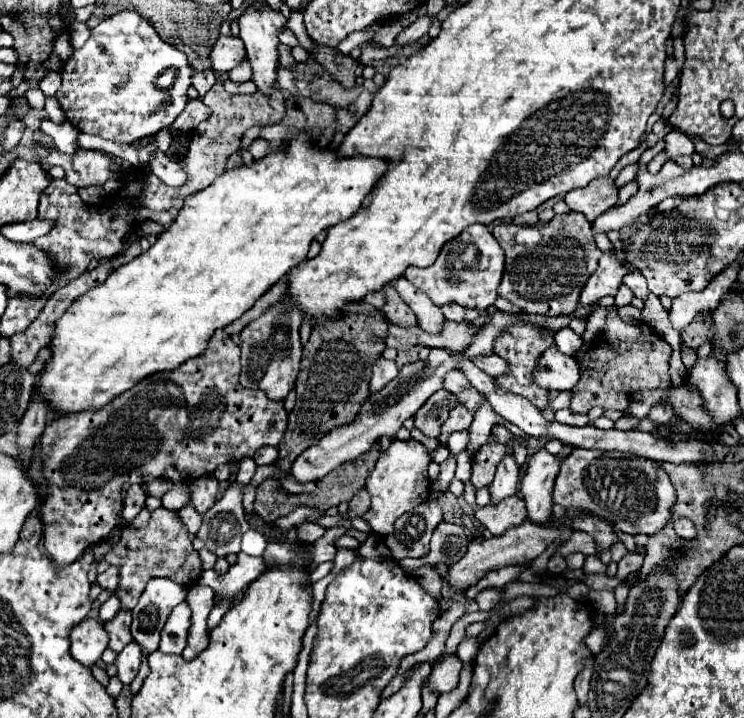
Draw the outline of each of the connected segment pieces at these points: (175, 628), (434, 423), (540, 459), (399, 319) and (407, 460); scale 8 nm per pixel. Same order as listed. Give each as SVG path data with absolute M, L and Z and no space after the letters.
M181 602L173 608L171 616L167 618L163 630L161 630L161 642L159 650L167 654L181 654L187 644L187 630L191 622L191 608L187 602Z
M443 388L443 390L435 392L435 394L417 410L417 414L415 414L415 426L417 426L425 436L431 436L431 438L437 438L437 436L439 436L439 418L441 418L441 422L443 422L443 418L445 418L445 414L443 414L443 410L441 410L443 400L447 400L447 402L453 400L453 406L457 406L457 402L459 402L455 394L451 394L449 390Z
M545 448L535 452L527 460L527 470L521 478L521 492L527 504L529 518L537 524L545 524L551 518L551 506L553 506L551 492L559 468L561 458L549 454Z
M391 284L383 288L383 294L385 294L385 306L381 308L381 312L387 316L387 320L401 324L401 326L411 326L417 322L413 310L401 300L401 296L395 292Z
M393 438L389 448L379 456L375 470L367 476L365 488L371 494L371 508L365 514L365 520L371 524L371 530L387 536L391 534L395 528L395 520L399 516L403 516L407 510L415 508L417 504L421 504L423 500L429 498L429 476L427 476L427 466L429 466L431 458L429 452L425 450L423 444L419 444L417 440L399 440Z

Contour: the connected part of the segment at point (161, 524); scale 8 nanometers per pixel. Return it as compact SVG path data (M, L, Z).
M157 508L147 526L139 530L125 530L121 540L109 550L105 556L109 564L119 564L121 574L119 574L119 588L117 596L121 598L121 608L133 608L137 604L137 598L141 596L147 580L161 576L167 578L175 574L175 582L179 584L193 584L195 578L201 574L201 560L197 550L193 548L191 540L187 538L187 528L179 520L177 512L167 510L167 508Z

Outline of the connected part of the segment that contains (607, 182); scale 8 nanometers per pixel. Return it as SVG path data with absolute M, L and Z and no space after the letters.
M595 178L581 190L569 190L565 194L565 204L593 222L599 214L617 204L617 188L611 178Z

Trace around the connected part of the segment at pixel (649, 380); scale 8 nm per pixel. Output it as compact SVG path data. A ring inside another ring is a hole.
M617 314L607 316L605 332L591 344L591 348L581 350L575 354L575 360L581 370L581 380L569 392L571 394L571 410L587 414L593 406L599 408L613 408L613 410L627 410L629 398L633 392L639 390L653 390L653 388L671 388L669 378L669 358L671 346L657 336L647 324L631 324L623 322ZM631 334L631 350L625 348Z

